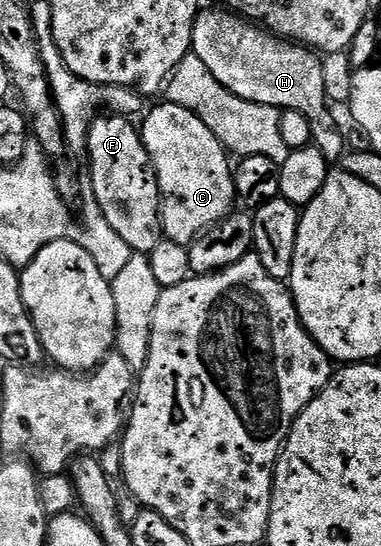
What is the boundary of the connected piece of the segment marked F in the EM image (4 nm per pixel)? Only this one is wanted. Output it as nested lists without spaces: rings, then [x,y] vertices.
[[[97,116],[92,120],[92,126],[88,130],[88,154],[87,173],[92,175],[94,193],[105,213],[110,227],[118,232],[126,240],[133,254],[149,255],[154,248],[158,248],[160,242],[165,241],[164,227],[160,224],[160,189],[156,174],[152,170],[152,161],[144,147],[144,141],[140,139],[140,131],[134,125],[131,126],[124,116]]]

